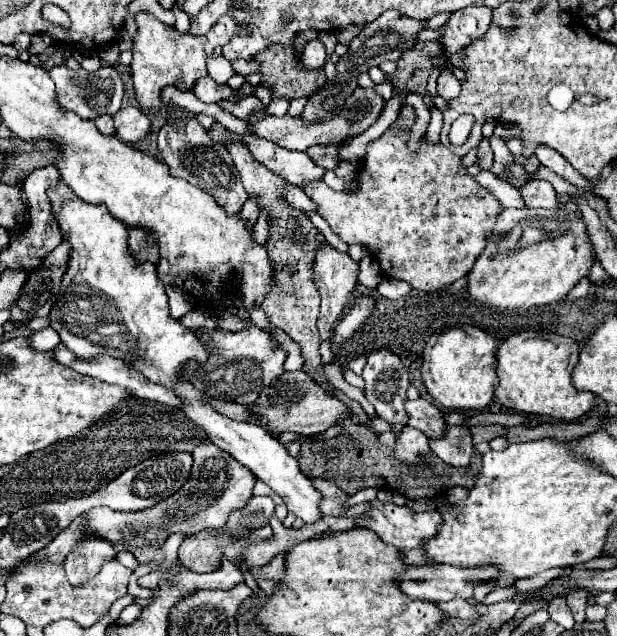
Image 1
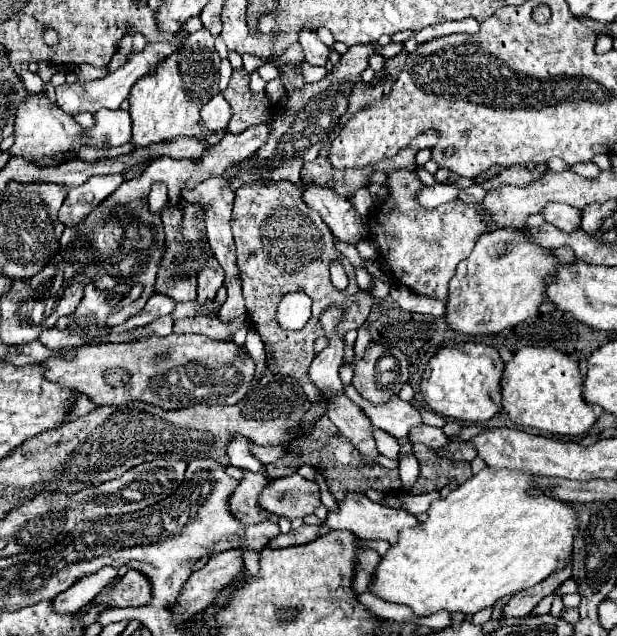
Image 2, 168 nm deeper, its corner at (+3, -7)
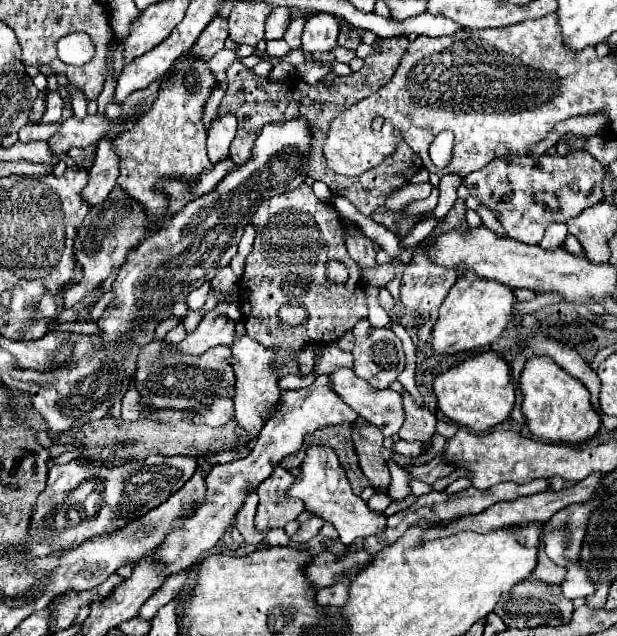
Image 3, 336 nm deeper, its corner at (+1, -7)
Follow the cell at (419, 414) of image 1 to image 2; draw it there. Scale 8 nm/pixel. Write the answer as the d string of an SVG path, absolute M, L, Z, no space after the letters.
M345 387L345 395L359 405L367 417L371 419L371 423L387 433L391 433L393 437L401 439L407 437L409 431L417 425L421 425L421 413L419 409L415 409L411 403L401 401L399 397L391 397L389 403L381 403L381 405L371 405L369 401L365 401L355 387Z

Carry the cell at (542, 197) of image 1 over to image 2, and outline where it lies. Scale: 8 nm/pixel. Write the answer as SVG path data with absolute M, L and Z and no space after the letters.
M549 203L545 209L541 209L541 215L545 221L553 223L555 227L563 231L573 231L575 227L579 227L581 211L565 203Z

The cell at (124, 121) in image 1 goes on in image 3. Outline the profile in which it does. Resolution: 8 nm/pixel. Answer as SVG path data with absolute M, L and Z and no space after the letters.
M75 115L65 119L61 123L61 127L57 129L55 135L51 135L47 139L49 151L53 155L63 155L67 153L71 147L89 147L89 145L97 145L99 139L107 133L107 129L111 127L111 119L107 119L105 115L87 115L83 119L77 119Z

